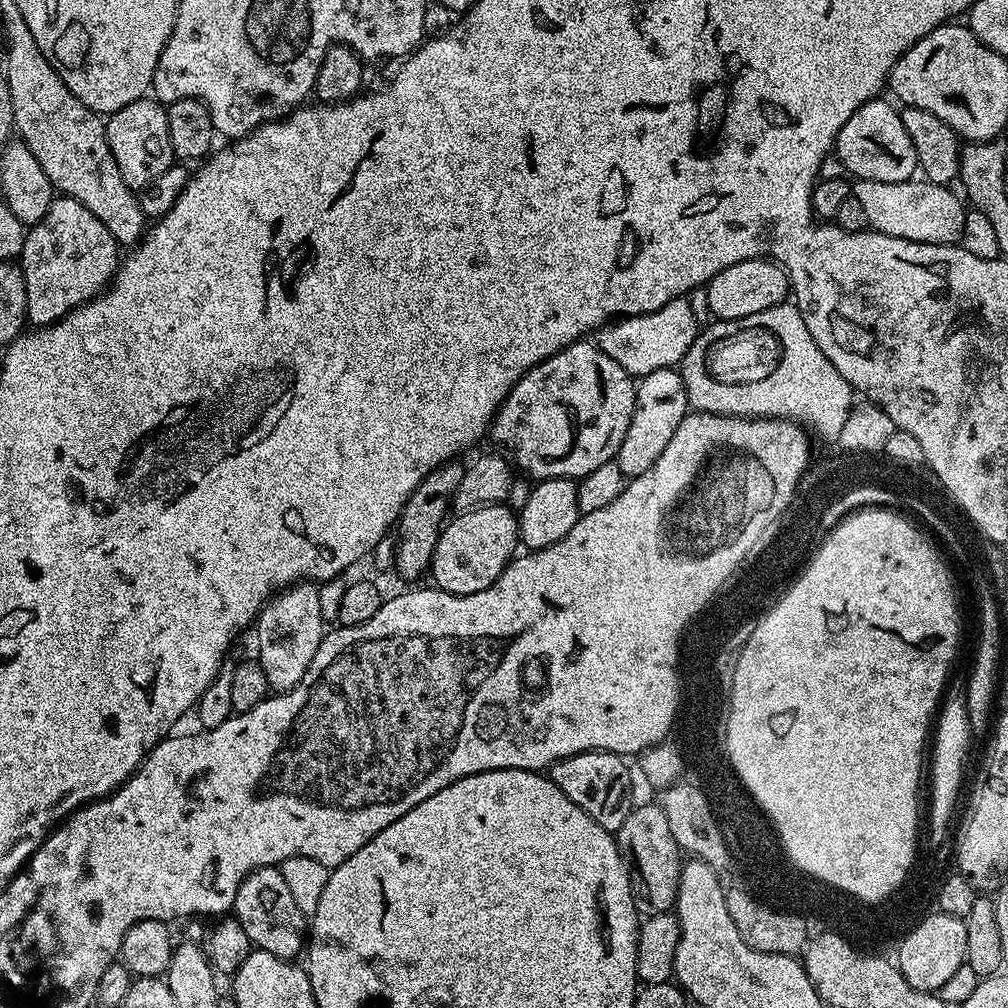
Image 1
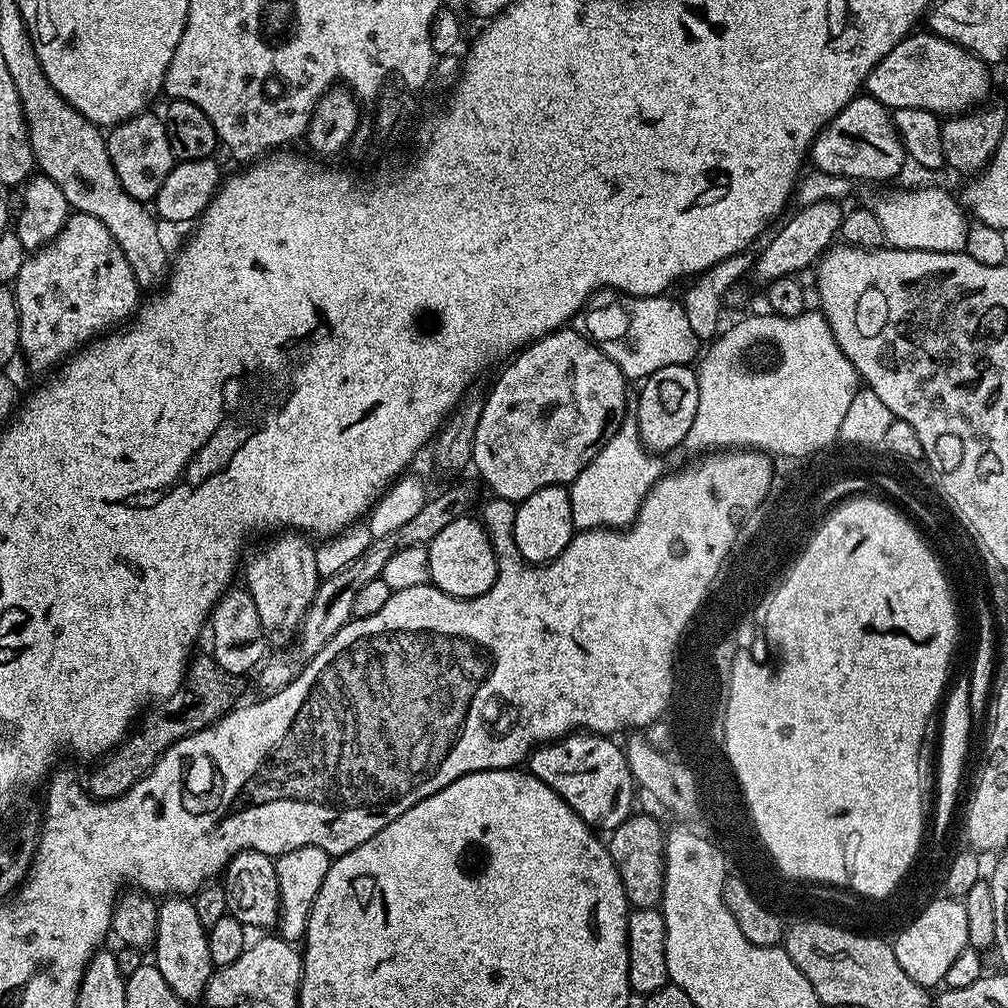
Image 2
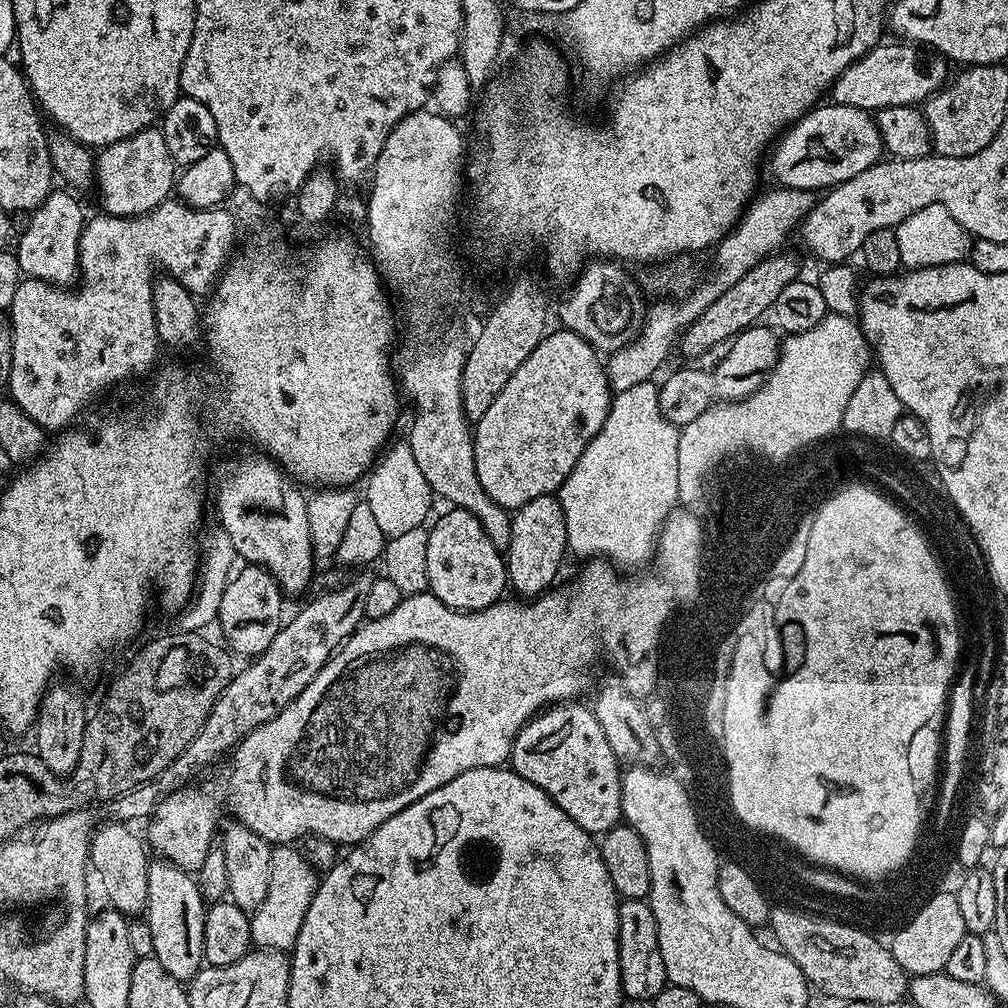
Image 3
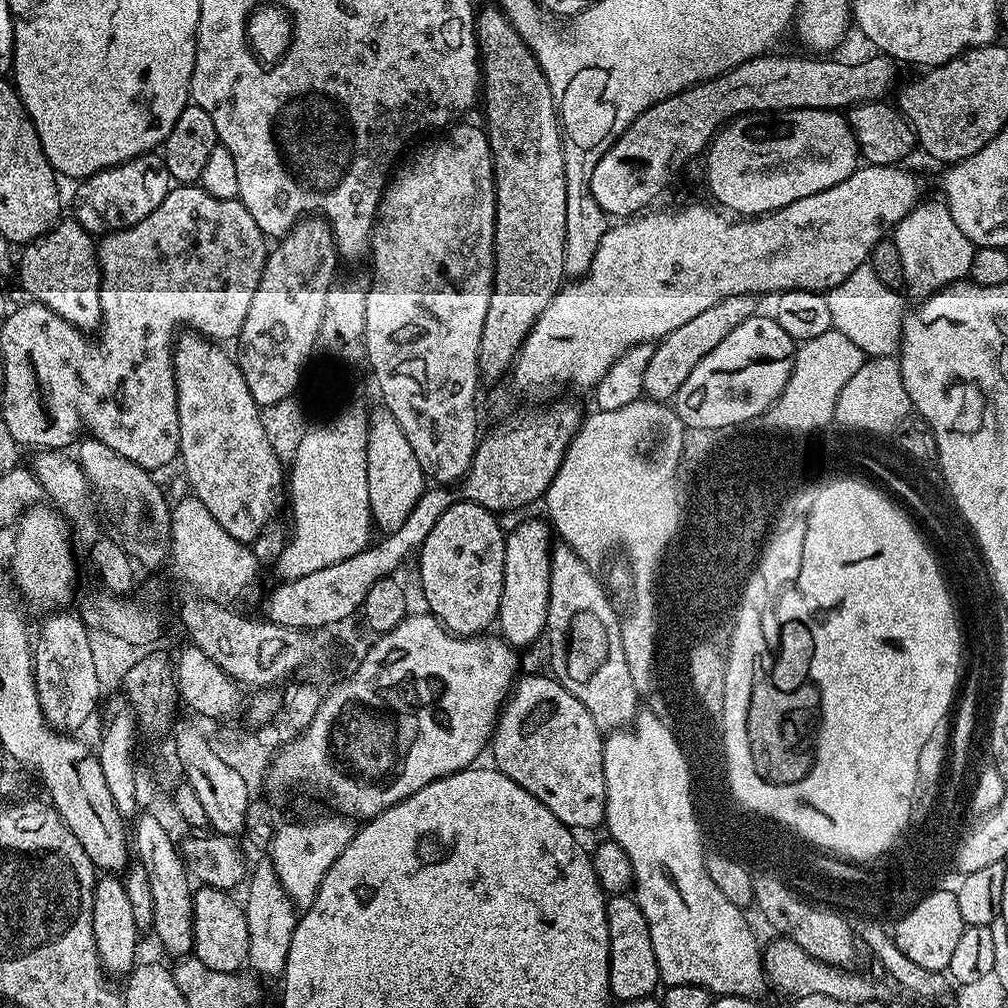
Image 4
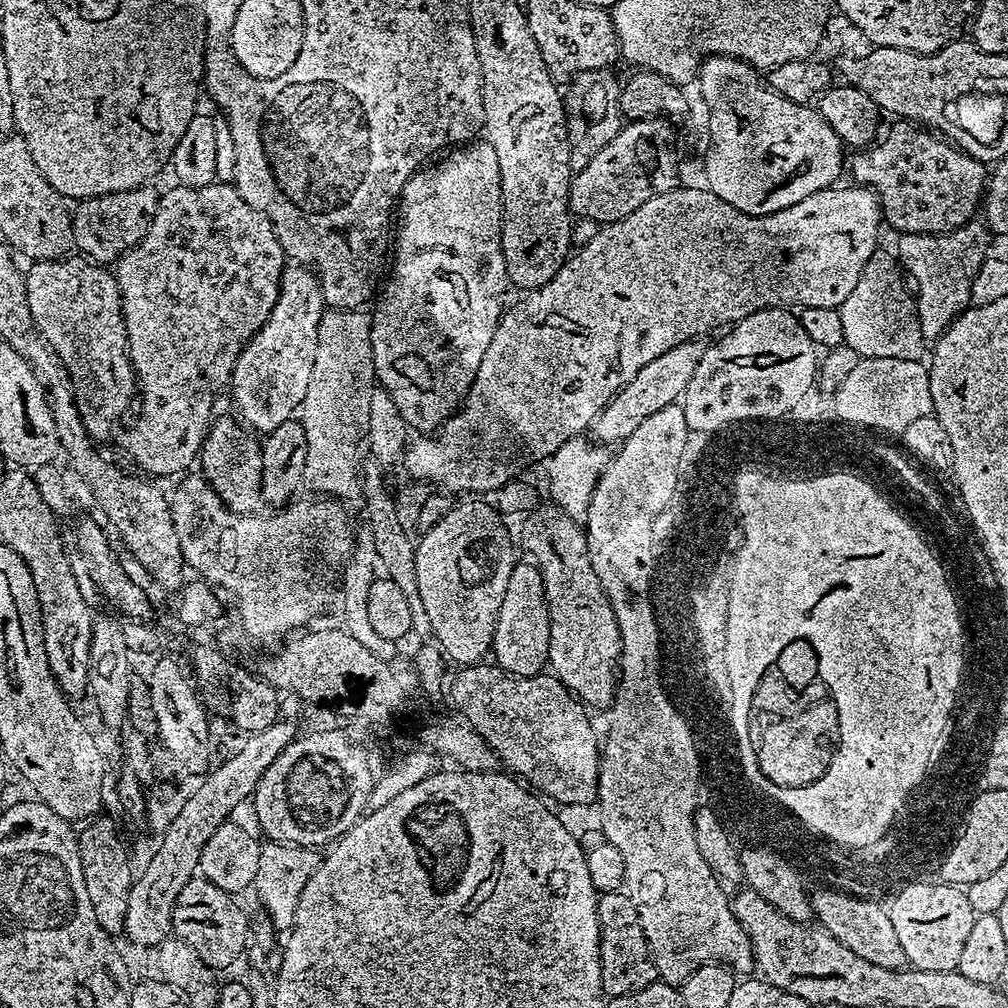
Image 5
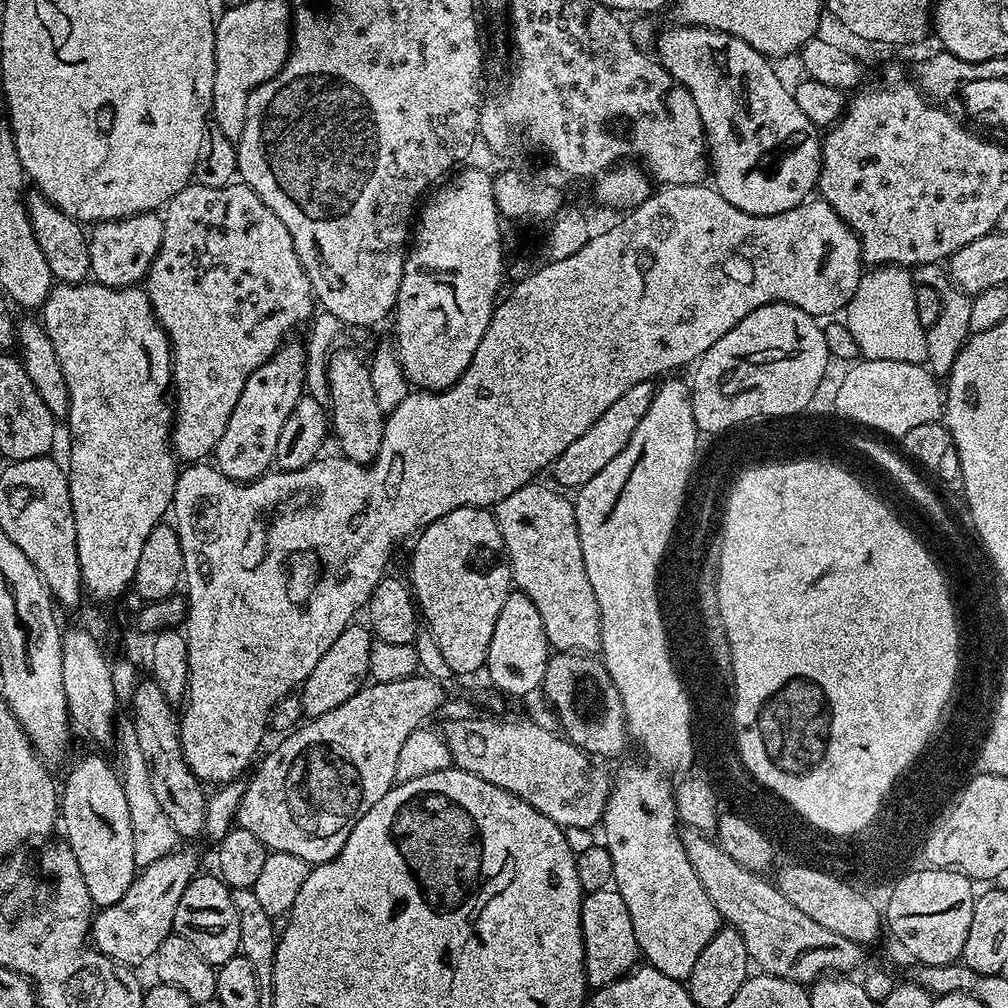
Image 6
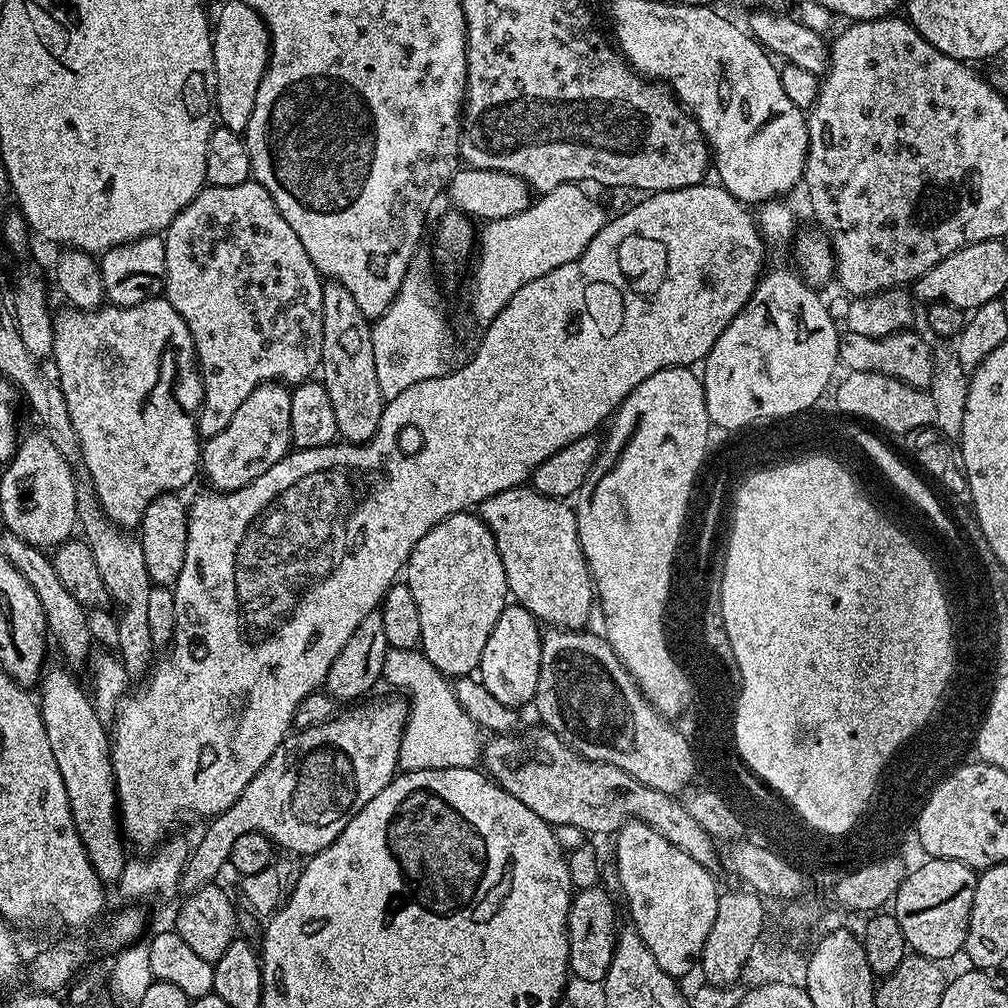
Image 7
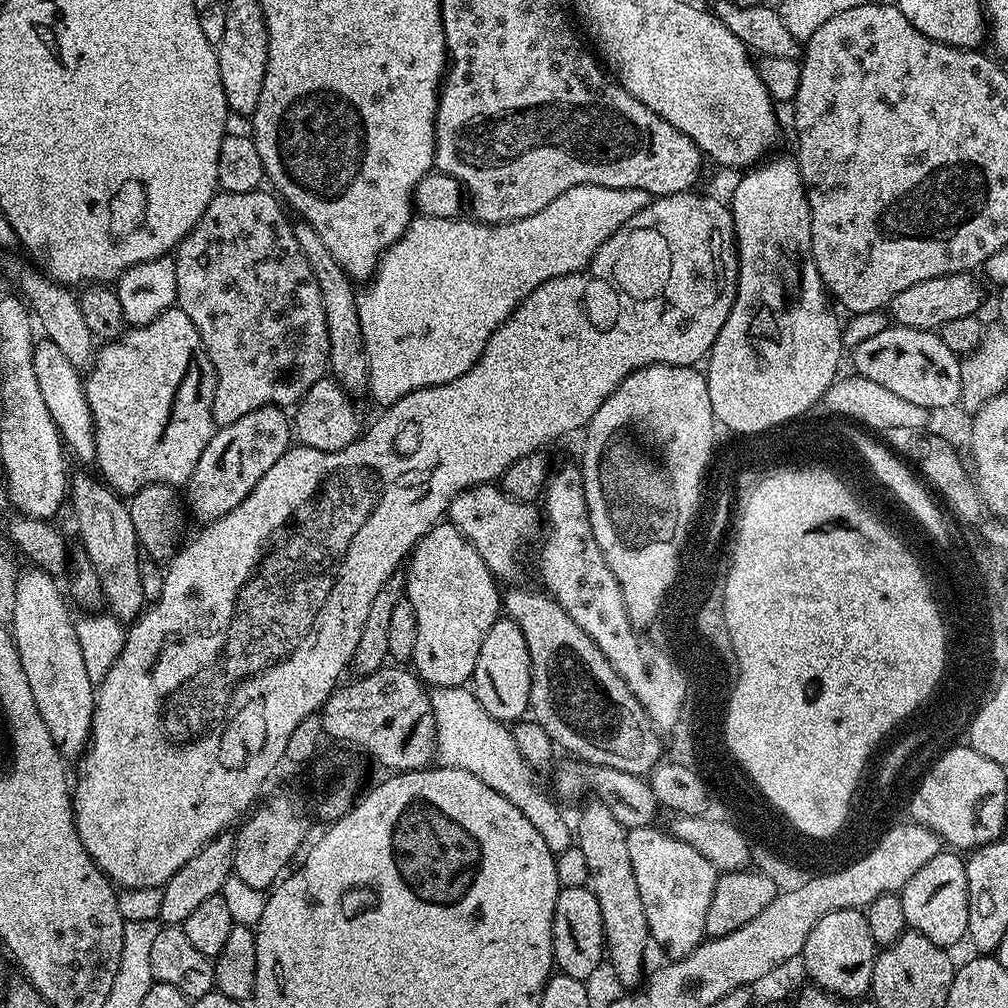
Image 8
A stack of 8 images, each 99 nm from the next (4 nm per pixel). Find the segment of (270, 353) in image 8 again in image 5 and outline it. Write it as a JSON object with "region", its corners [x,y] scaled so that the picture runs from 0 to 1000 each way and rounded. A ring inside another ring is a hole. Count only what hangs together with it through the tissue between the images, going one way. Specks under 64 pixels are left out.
{"region":[[[215,181],[199,187],[174,186],[160,193],[157,212],[153,212],[153,220],[149,220],[149,228],[145,228],[141,240],[134,242],[127,250],[122,250],[113,262],[113,273],[119,285],[119,299],[123,305],[127,354],[131,357],[131,368],[135,371],[138,392],[143,392],[143,410],[136,415],[135,422],[124,431],[123,440],[127,443],[128,450],[139,459],[138,467],[151,474],[175,471],[178,473],[189,465],[187,464],[189,460],[191,463],[195,459],[202,436],[210,426],[210,404],[214,401],[214,392],[229,382],[230,368],[236,359],[236,351],[240,351],[248,335],[252,335],[254,328],[268,315],[272,300],[276,300],[278,273],[284,265],[284,255],[276,240],[276,232],[272,230],[272,224],[259,210],[252,208],[252,204],[248,204],[248,200],[244,200],[244,196],[240,196],[240,192],[229,182]]]}

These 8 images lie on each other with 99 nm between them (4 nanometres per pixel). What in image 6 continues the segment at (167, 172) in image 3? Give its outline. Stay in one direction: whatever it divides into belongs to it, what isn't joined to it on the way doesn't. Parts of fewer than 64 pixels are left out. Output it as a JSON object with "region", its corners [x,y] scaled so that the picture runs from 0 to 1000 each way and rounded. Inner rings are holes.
{"region":[[[158,209],[138,210],[120,218],[98,219],[87,234],[90,277],[110,286],[129,286],[138,283],[146,275],[147,266],[161,244],[162,231],[163,216]]]}

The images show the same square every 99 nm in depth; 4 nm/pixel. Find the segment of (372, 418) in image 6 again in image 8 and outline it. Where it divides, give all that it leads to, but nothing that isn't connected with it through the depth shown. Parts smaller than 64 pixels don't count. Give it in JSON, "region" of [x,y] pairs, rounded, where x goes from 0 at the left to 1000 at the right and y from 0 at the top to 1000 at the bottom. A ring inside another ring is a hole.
{"region":[[[293,219],[290,227],[297,246],[308,261],[309,268],[312,269],[313,279],[319,288],[319,302],[323,311],[324,333],[327,339],[326,370],[343,389],[354,391],[353,389],[358,388],[360,390],[365,382],[366,355],[362,349],[362,337],[359,335],[358,319],[355,316],[354,291],[350,279],[335,264],[334,258],[327,252],[327,248],[323,247],[323,242],[307,221]]]}

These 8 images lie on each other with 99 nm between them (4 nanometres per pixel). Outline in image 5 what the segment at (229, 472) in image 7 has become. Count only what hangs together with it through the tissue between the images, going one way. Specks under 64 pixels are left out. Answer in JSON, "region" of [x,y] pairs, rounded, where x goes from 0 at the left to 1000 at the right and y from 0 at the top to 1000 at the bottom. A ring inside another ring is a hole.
{"region":[[[287,261],[278,273],[276,300],[272,300],[268,315],[254,328],[252,335],[248,335],[240,351],[236,351],[236,359],[230,368],[228,390],[230,389],[231,395],[234,396],[234,405],[238,408],[237,416],[247,426],[265,431],[272,427],[272,423],[280,423],[280,419],[289,417],[295,412],[311,368],[312,353],[315,344],[315,325],[322,307],[319,284],[313,269],[305,262]]]}

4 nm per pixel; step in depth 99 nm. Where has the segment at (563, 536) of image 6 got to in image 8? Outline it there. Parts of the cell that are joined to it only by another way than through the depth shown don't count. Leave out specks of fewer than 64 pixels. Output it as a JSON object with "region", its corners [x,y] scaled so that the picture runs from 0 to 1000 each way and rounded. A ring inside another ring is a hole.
{"region":[[[491,479],[471,480],[461,488],[455,488],[446,498],[442,509],[443,515],[453,524],[464,537],[478,550],[478,558],[487,565],[488,570],[493,573],[508,571],[512,567],[512,559],[516,556],[516,536],[524,536],[532,528],[532,523],[537,523],[538,508],[531,499],[511,496],[508,492],[503,492],[500,485]]]}

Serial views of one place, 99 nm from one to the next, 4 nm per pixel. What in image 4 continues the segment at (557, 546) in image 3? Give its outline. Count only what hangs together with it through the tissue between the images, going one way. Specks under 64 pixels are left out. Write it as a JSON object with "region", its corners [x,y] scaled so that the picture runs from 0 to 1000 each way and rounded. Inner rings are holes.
{"region":[[[543,515],[520,516],[500,537],[500,576],[494,612],[495,630],[513,645],[541,630],[546,601],[546,573],[548,572],[549,525]]]}

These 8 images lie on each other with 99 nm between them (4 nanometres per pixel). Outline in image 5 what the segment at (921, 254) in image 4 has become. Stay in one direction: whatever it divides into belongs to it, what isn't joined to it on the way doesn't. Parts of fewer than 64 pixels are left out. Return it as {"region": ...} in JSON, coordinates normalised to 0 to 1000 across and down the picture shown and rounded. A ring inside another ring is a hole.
{"region":[[[961,220],[944,230],[898,230],[898,233],[901,238],[897,238],[897,255],[892,261],[909,281],[908,289],[915,299],[918,338],[927,339],[961,305],[966,272],[970,272],[970,264],[974,264],[982,250],[982,231],[975,221]]]}

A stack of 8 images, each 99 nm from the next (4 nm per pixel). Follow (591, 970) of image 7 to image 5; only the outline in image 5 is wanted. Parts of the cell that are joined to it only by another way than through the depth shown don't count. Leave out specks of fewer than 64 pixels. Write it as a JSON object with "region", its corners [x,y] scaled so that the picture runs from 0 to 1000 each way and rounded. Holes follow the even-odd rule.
{"region":[[[622,884],[597,885],[591,894],[593,899],[593,923],[595,924],[595,957],[597,958],[597,982],[600,989],[620,988],[633,982],[641,982],[641,978],[652,975],[651,959],[645,946],[645,938],[641,935],[641,927],[637,923],[637,911],[633,911],[633,903]]]}

